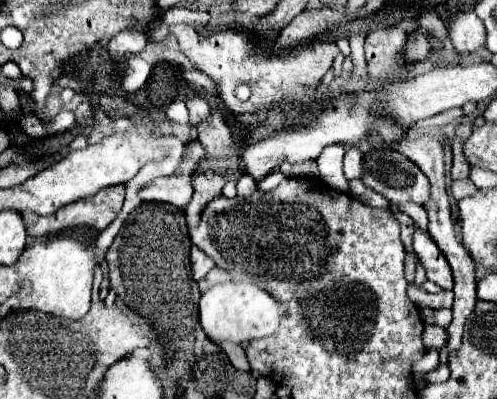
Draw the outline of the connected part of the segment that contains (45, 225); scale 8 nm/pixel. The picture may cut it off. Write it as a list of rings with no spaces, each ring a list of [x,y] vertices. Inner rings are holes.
[[[125,185],[109,187],[107,191],[101,191],[95,199],[81,199],[69,203],[67,207],[61,207],[55,215],[39,217],[33,211],[25,211],[23,221],[27,233],[33,237],[55,235],[67,227],[77,227],[77,225],[105,229],[119,215],[123,197],[125,197]]]

